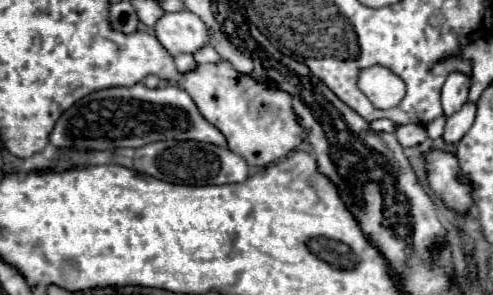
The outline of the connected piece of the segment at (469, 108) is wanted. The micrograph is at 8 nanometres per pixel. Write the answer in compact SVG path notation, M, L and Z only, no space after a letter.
M466 102L454 116L448 118L446 130L444 130L444 140L450 144L460 142L460 138L470 130L474 118L476 118L476 104Z

